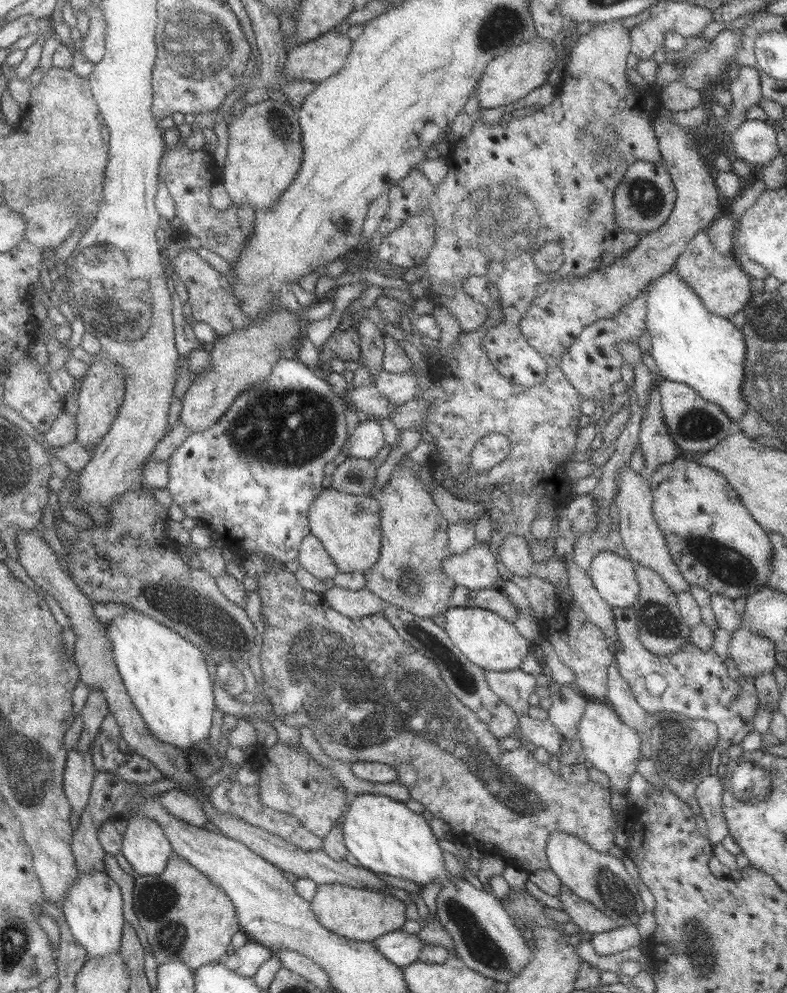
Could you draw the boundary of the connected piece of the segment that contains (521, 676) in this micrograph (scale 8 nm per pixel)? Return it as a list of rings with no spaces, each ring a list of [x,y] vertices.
[[[521,669],[505,672],[484,671],[486,681],[492,692],[510,706],[516,715],[526,715],[531,710],[529,699],[542,681],[524,673]]]

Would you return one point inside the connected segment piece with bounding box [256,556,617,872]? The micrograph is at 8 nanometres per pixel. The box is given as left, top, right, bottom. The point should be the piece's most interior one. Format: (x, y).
(367, 695)

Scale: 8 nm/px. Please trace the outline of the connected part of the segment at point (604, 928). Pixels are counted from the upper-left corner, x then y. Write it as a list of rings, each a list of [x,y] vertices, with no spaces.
[[[562,885],[558,899],[562,901],[564,910],[571,917],[570,922],[578,926],[584,933],[596,935],[619,928],[618,924],[614,920],[610,920],[607,914],[604,914],[591,902],[580,898],[566,885]]]

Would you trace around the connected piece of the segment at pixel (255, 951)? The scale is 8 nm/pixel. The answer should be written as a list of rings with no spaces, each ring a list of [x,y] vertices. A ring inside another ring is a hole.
[[[249,940],[244,946],[235,949],[225,965],[242,976],[253,977],[258,969],[270,960],[272,954],[274,951],[267,946]]]

